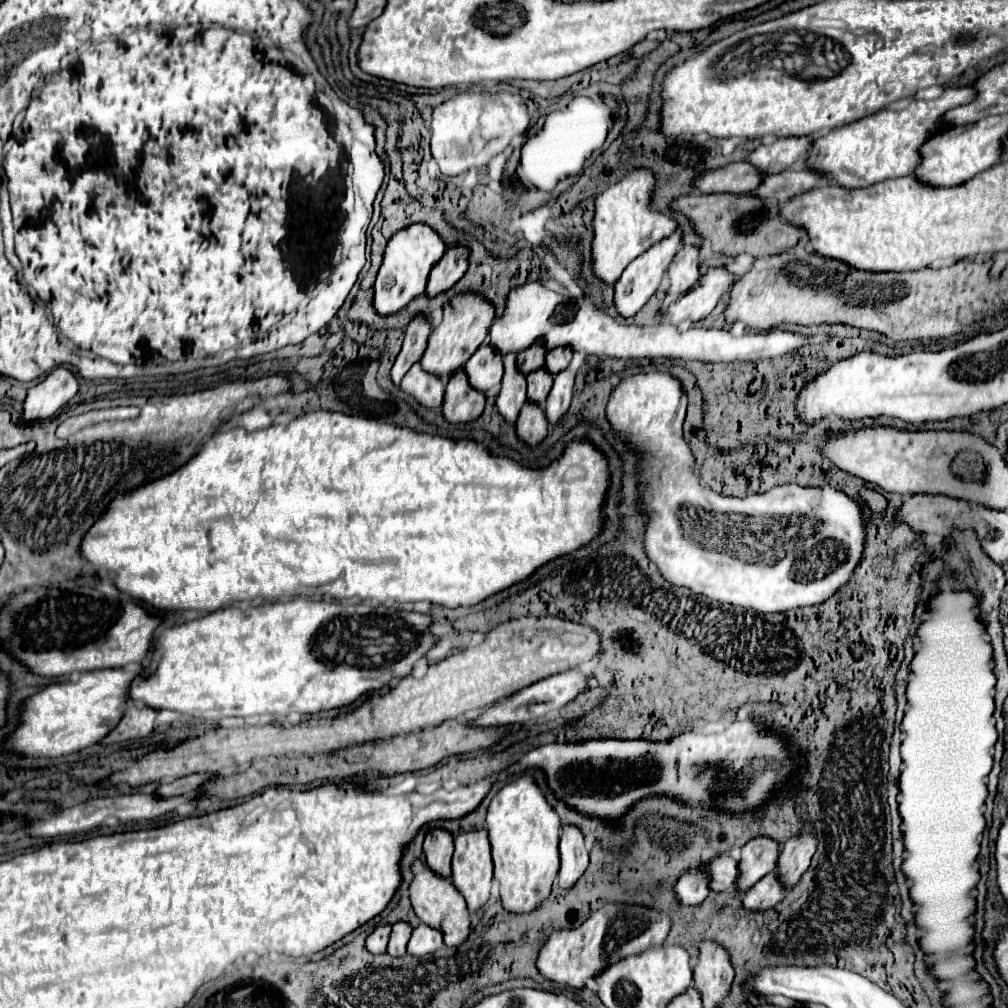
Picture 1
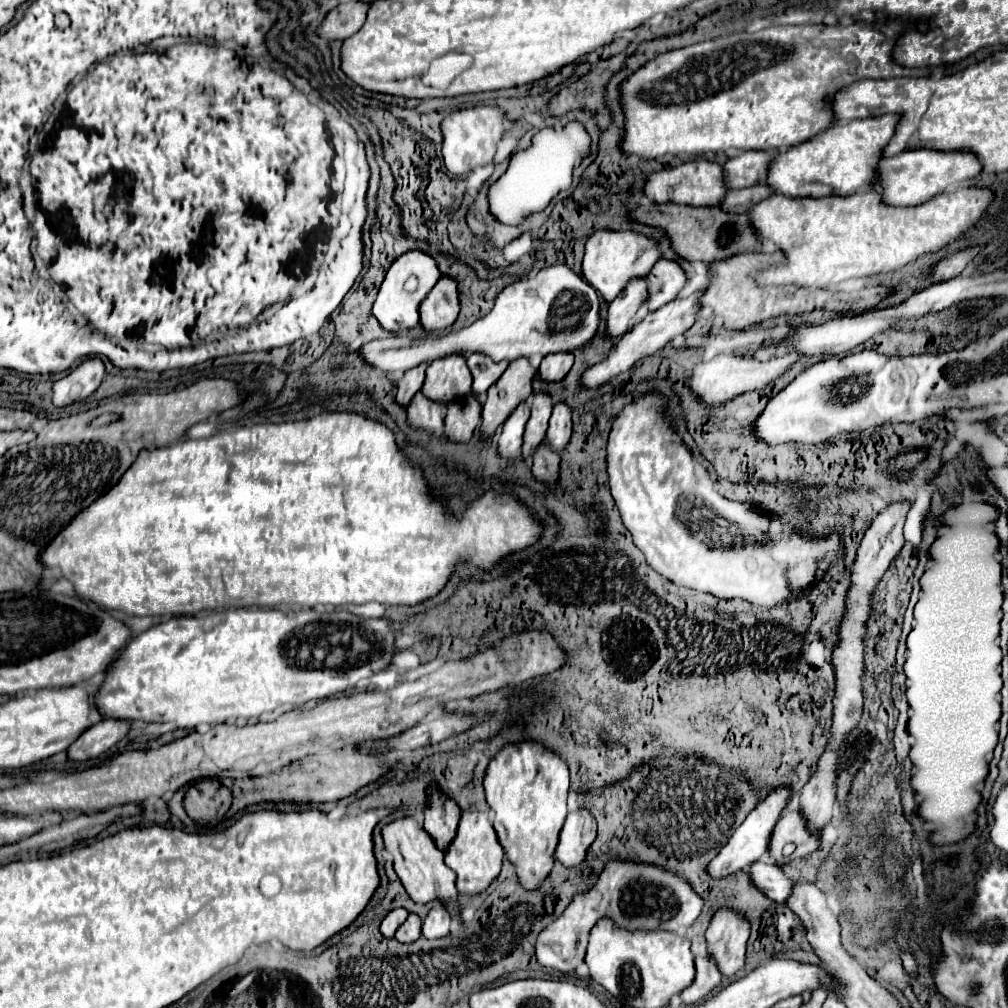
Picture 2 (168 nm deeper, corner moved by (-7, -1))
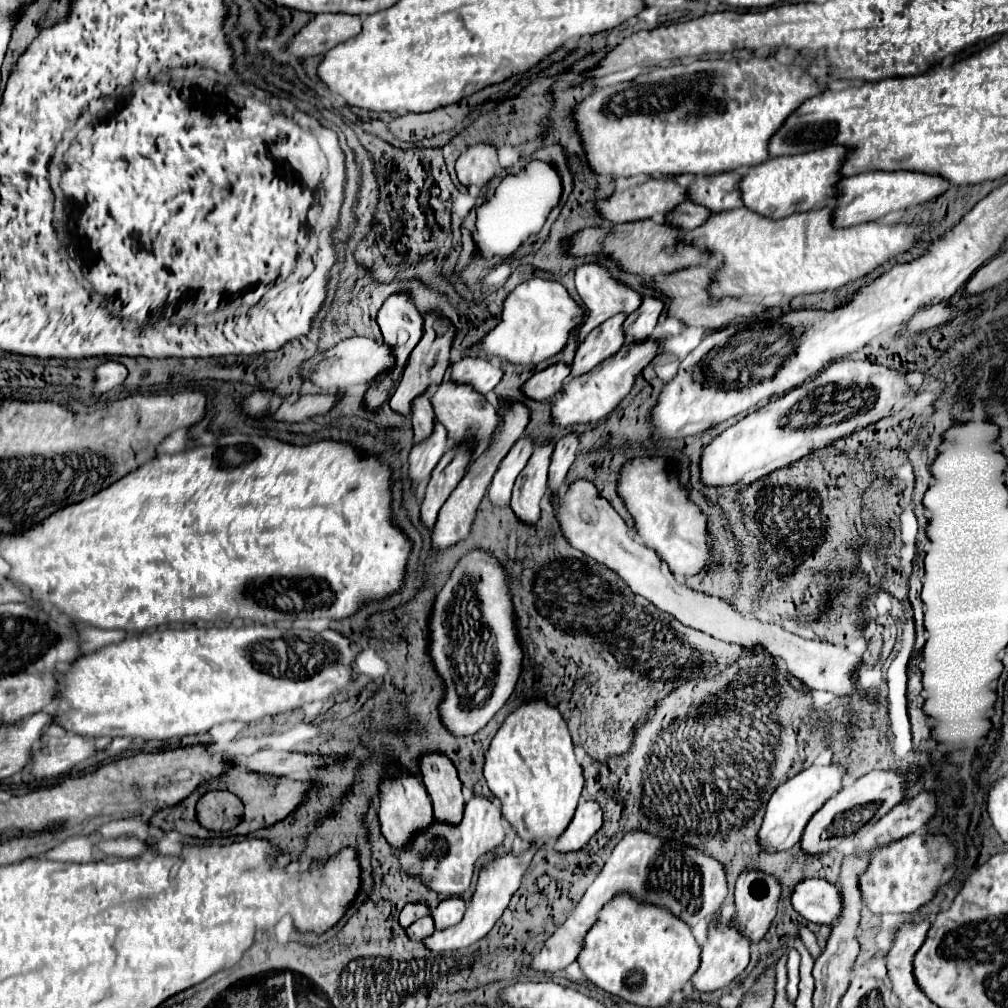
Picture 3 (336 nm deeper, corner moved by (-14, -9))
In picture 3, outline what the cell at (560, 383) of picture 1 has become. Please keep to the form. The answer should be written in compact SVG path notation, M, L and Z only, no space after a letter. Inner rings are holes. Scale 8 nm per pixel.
M567 433L565 437L561 437L555 443L555 451L553 451L551 467L549 467L549 491L555 495L559 495L563 481L565 481L565 475L567 475L571 463L575 461L577 445L579 445L577 433Z

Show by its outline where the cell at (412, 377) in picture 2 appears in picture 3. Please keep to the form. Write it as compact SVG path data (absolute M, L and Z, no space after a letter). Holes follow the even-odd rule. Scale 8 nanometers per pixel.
M427 391L423 395L419 395L419 399L415 399L415 403L411 403L411 415L409 415L409 419L411 419L411 425L413 425L415 441L423 441L425 437L431 435L435 415L433 415Z

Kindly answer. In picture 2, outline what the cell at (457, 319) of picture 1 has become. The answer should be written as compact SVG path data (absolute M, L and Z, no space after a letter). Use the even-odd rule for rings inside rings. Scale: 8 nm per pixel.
M462 355L436 359L426 369L426 381L422 385L424 397L440 403L452 403L470 395L472 375Z

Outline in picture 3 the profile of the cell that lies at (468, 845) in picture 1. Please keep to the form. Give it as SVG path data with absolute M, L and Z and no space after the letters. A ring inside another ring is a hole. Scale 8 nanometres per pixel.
M475 795L465 805L463 821L457 827L449 827L443 823L433 821L425 833L415 839L415 847L409 851L395 851L395 857L401 863L401 869L411 875L419 877L421 883L427 887L449 887L449 889L433 889L437 893L445 895L461 895L469 889L469 883L473 879L473 869L477 859L483 855L499 849L505 839L505 829L501 821L501 811L487 799Z

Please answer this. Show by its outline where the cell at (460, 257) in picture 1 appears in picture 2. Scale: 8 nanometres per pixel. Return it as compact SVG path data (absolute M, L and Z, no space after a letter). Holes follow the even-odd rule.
M440 279L420 303L420 325L428 333L448 329L458 317L458 293L454 279Z

